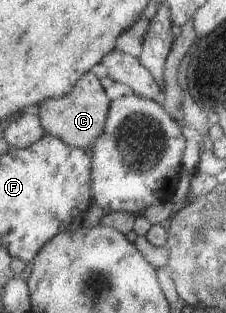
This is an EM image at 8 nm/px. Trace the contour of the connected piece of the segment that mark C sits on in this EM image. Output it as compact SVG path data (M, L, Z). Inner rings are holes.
M89 71L77 81L69 95L44 100L38 106L38 112L47 135L56 136L73 147L87 149L87 146L94 145L97 139L104 134L112 101L104 84L93 72Z

